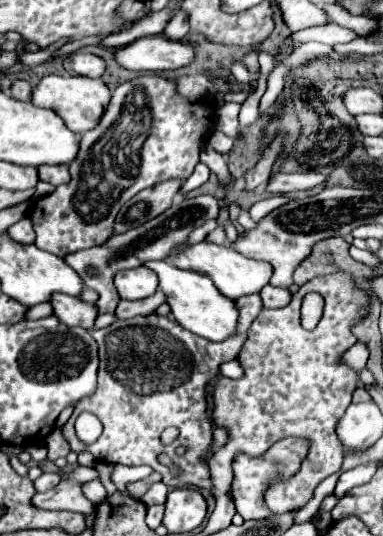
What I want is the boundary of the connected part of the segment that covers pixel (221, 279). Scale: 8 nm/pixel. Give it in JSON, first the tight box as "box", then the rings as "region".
{"box":[168,241,272,299],"region":[[[200,241],[196,245],[188,245],[188,243],[178,245],[174,249],[174,253],[168,257],[168,261],[172,265],[180,267],[180,269],[196,271],[196,273],[202,273],[202,275],[210,277],[212,283],[218,287],[218,291],[224,293],[228,299],[236,299],[236,297],[242,297],[242,295],[256,293],[272,277],[272,267],[268,267],[268,263],[248,259],[248,257],[236,253],[228,245],[216,245],[216,243],[210,243],[210,241]]]}

